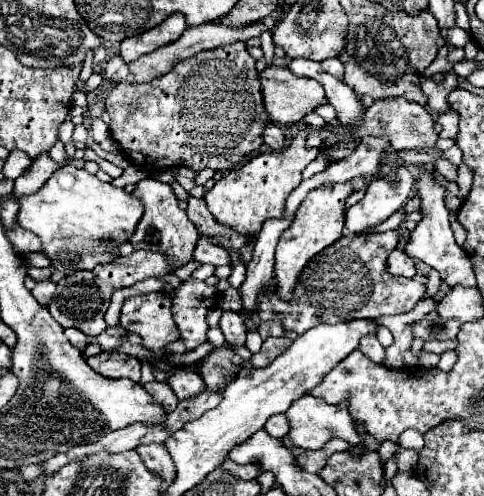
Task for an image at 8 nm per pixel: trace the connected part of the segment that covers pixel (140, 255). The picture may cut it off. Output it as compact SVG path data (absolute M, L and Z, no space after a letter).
M136 250L130 256L114 258L110 264L100 264L98 268L90 272L68 274L66 278L58 282L58 288L46 308L62 328L78 328L86 336L98 336L106 330L104 314L106 314L106 308L114 290L132 286L150 276L164 276L168 272L172 270L170 270L166 256L158 252L150 252L150 250Z

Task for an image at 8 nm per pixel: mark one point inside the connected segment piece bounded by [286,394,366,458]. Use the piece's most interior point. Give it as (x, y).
(313, 422)

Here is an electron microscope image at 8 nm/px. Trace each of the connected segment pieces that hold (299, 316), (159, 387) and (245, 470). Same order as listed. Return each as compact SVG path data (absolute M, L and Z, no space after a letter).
M396 230L342 236L332 246L324 248L318 256L306 264L298 276L298 284L292 300L282 300L274 290L266 290L258 298L256 314L260 320L276 320L286 330L298 334L318 324L338 324L356 318L378 318L380 314L404 314L424 298L426 286L386 272L386 258L398 246L400 234Z
M146 382L144 388L164 406L166 412L172 412L178 406L178 398L174 396L172 388L166 382Z
M226 458L218 468L230 472L238 480L254 480L260 474L256 464L234 464L230 458Z

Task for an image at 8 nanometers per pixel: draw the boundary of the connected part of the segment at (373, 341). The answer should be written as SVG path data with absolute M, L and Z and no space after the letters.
M364 336L364 338L360 340L360 350L362 350L374 364L384 364L386 350L384 350L384 346L378 342L376 336Z

